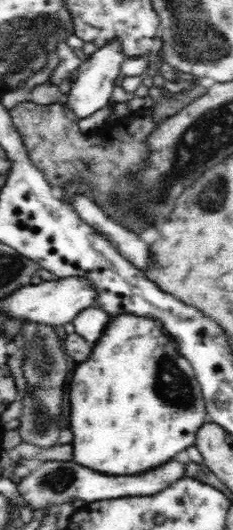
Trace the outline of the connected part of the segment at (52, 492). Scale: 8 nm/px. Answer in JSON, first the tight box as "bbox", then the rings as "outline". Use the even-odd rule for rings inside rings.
{"bbox":[17,461,185,511],"outline":[[[45,461],[32,473],[21,478],[17,483],[18,491],[32,511],[45,507],[55,508],[62,504],[75,502],[95,502],[121,497],[157,494],[175,481],[185,478],[185,465],[179,461],[169,461],[157,471],[147,471],[145,475],[117,475],[117,479],[101,475],[97,471],[89,471],[89,467],[78,466],[73,461]]]}

